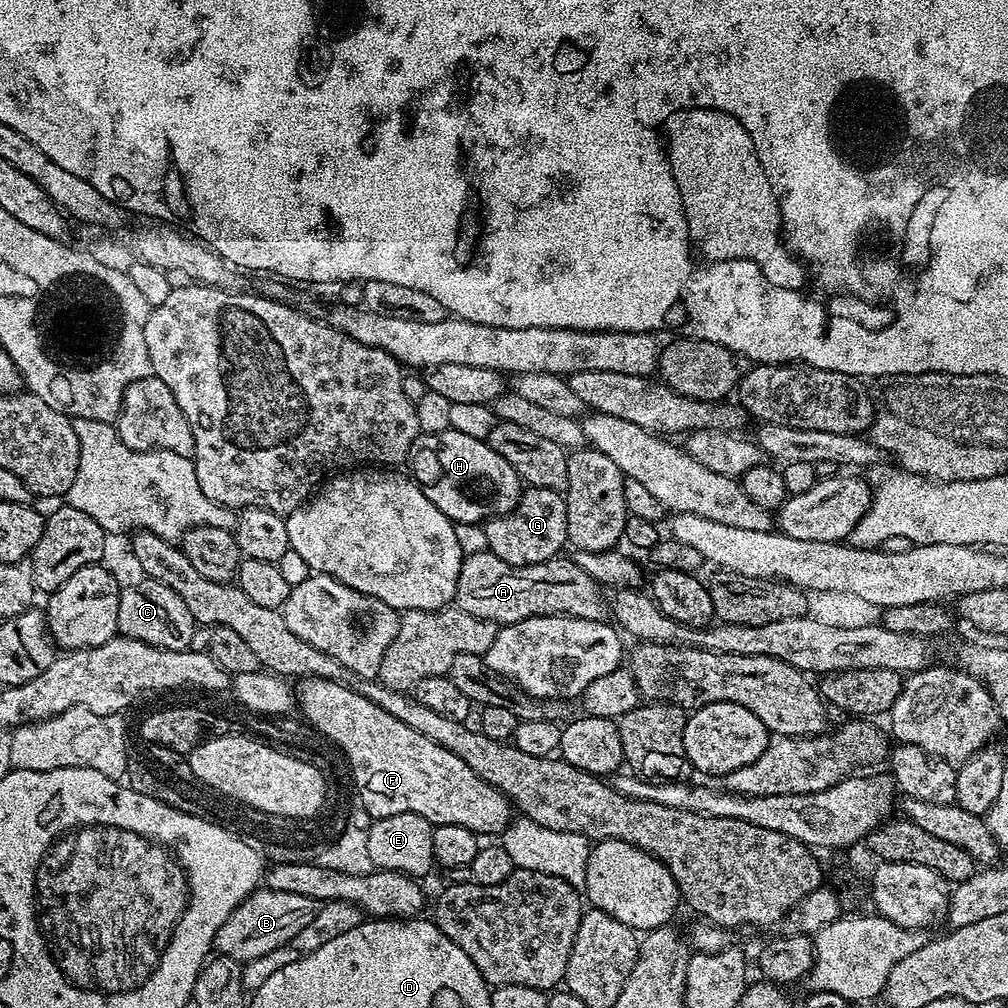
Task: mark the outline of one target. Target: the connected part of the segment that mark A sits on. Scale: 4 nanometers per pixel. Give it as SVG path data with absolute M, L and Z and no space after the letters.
M487 550L469 551L460 563L455 607L474 618L503 626L535 616L573 616L583 620L604 620L606 596L601 585L570 558L557 558L515 568Z

